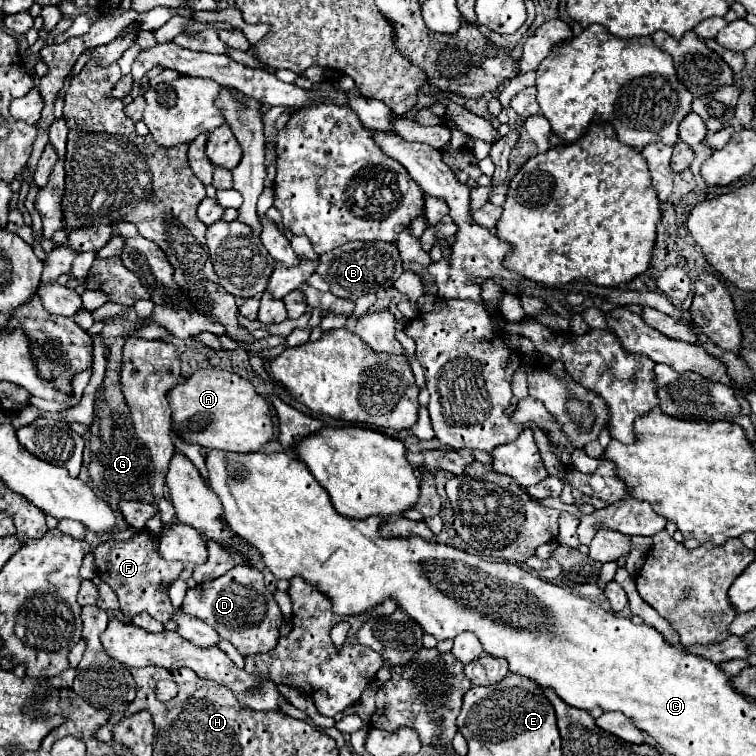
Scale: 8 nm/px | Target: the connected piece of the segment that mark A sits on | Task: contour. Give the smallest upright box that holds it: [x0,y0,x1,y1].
[170,369,274,453]

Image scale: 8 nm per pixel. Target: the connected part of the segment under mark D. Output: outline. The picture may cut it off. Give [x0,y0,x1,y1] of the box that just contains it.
[182,565,282,657]

